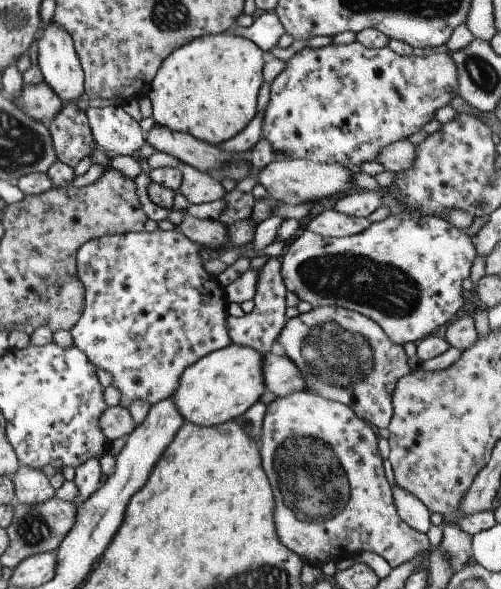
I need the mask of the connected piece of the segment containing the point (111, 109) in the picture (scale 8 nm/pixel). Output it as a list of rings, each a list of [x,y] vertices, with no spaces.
[[[120,104],[84,111],[97,147],[113,156],[125,156],[141,149],[145,144],[139,124],[123,111]]]

